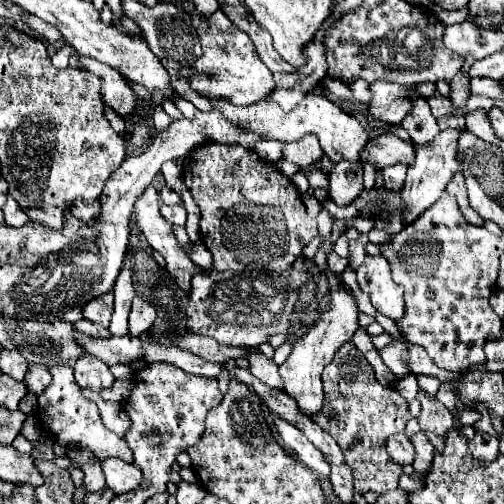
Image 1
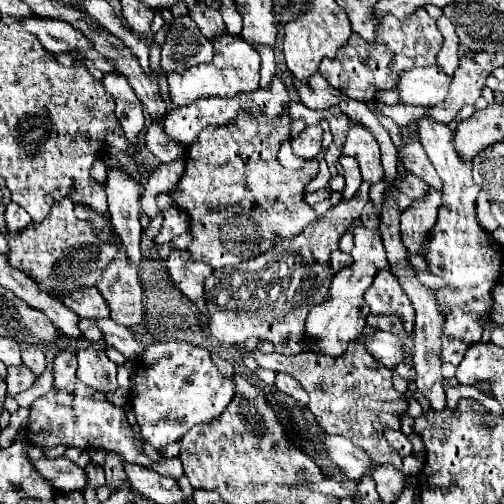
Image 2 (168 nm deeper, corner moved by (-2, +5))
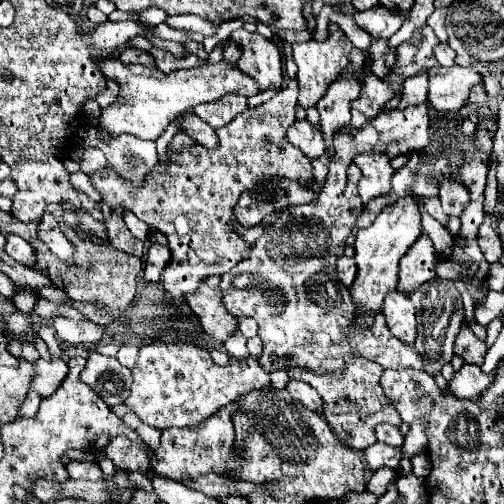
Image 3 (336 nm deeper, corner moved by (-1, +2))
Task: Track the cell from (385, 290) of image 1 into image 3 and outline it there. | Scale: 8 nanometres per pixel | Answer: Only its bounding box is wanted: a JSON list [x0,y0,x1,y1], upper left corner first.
[381,289,417,345]

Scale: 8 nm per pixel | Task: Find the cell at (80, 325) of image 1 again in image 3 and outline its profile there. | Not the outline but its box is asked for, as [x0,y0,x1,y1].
[53,319,103,347]

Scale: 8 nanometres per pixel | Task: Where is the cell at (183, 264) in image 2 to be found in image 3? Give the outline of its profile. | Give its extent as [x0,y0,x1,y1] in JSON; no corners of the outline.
[185,275,237,341]

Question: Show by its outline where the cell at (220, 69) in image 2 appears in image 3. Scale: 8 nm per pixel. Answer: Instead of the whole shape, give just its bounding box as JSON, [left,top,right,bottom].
[97,57,261,141]

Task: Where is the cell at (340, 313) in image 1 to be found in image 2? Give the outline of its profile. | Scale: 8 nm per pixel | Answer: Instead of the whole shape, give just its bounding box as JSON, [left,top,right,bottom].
[306,228,388,356]

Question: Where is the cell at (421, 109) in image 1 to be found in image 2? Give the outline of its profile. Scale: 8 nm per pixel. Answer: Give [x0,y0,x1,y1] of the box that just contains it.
[418,118,502,366]

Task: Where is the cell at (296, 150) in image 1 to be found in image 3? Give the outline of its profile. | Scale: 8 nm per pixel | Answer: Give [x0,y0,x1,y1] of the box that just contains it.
[287,121,325,159]

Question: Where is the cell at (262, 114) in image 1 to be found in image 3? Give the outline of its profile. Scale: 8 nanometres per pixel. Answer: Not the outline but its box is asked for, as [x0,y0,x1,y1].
[353,153,393,205]

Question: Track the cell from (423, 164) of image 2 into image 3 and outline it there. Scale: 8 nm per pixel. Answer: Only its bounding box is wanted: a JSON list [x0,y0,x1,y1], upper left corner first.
[439,179,469,217]

